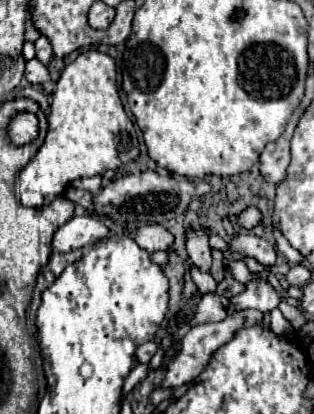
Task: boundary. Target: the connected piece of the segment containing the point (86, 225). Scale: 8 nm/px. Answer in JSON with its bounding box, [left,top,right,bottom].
[52,214,108,252]

